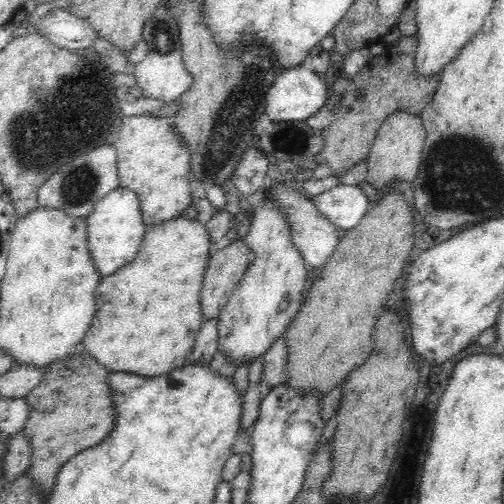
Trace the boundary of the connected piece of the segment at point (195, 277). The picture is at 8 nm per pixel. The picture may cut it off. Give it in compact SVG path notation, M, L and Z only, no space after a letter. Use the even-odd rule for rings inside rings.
M184 215L150 224L138 255L128 265L102 277L94 292L96 312L85 332L86 350L109 371L135 372L140 376L166 374L186 364L203 322L200 293L210 262L211 238L205 224Z

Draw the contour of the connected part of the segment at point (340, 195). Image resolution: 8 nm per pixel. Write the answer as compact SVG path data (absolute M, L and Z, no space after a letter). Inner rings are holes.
M338 184L311 200L317 209L343 233L354 228L369 210L370 201L358 184Z

